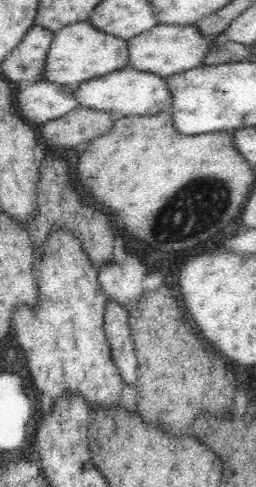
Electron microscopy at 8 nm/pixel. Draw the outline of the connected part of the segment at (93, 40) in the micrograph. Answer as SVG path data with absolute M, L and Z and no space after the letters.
M83 21L68 24L53 33L39 80L72 88L82 82L124 69L128 66L127 41L108 35Z

